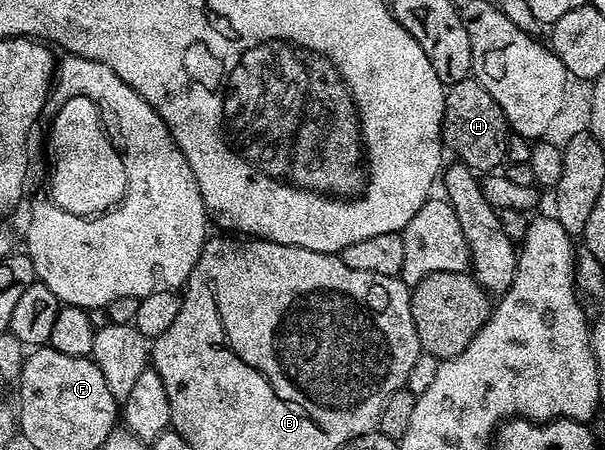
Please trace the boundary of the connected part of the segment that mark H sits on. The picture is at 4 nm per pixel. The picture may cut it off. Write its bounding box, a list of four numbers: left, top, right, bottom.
[443,78,509,174]

